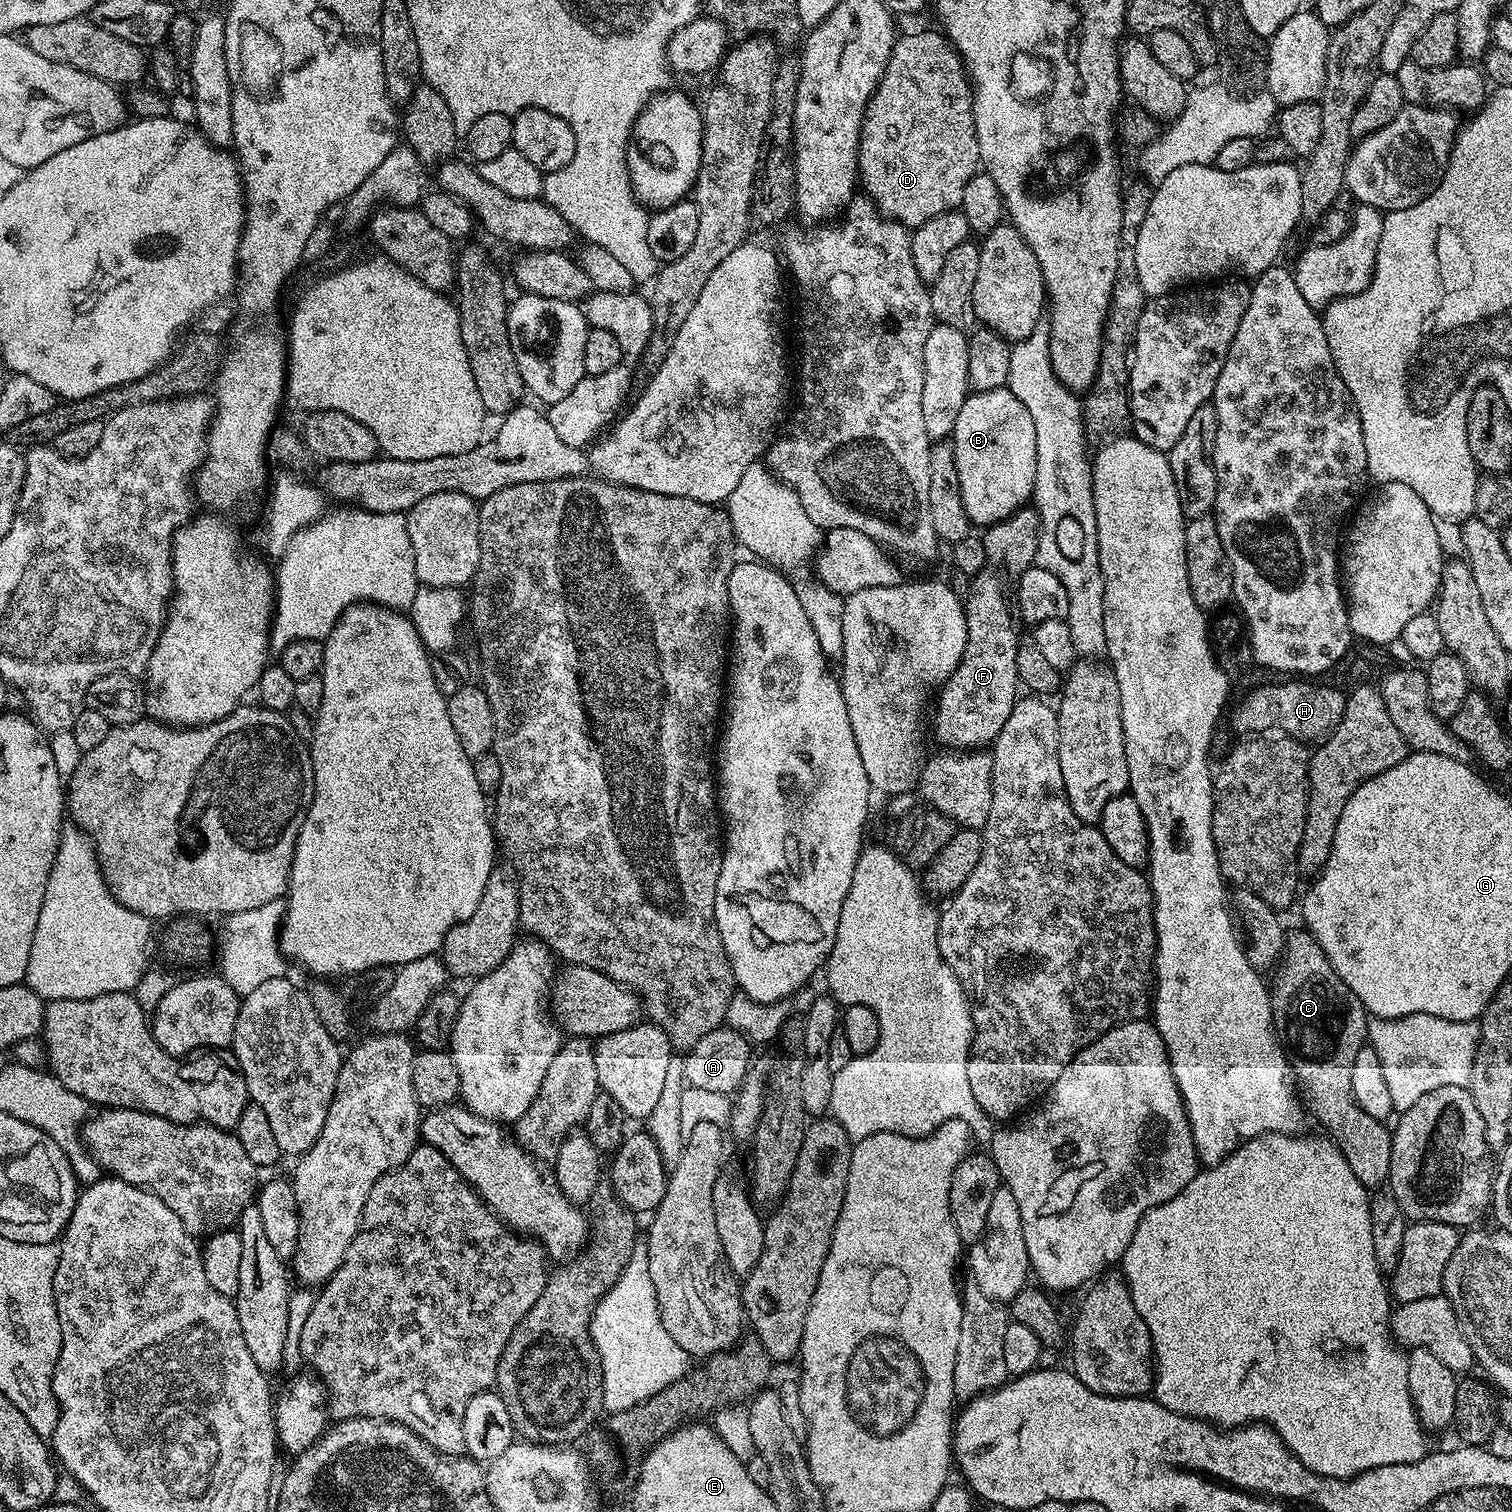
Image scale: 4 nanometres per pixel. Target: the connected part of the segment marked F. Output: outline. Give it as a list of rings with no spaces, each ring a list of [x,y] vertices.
[[[1023,506],[1010,518],[983,529],[984,568],[967,581],[968,596],[963,597],[966,650],[934,700],[936,736],[945,749],[980,750],[991,745],[1014,710],[1018,699],[1018,635],[1010,597],[1021,574],[1035,565],[1039,537],[1040,516],[1032,506]]]

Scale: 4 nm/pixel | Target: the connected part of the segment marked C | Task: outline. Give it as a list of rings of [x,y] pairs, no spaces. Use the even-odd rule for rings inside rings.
[[[1307,930],[1289,931],[1284,941],[1284,955],[1274,969],[1270,980],[1270,995],[1272,998],[1272,1025],[1276,1027],[1276,1035],[1292,1066],[1292,1075],[1298,1085],[1298,1095],[1303,1103],[1305,1113],[1312,1116],[1325,1128],[1327,1139],[1331,1140],[1341,1154],[1350,1162],[1350,1170],[1354,1170],[1354,1178],[1362,1182],[1365,1188],[1375,1188],[1387,1185],[1390,1174],[1390,1150],[1392,1149],[1392,1134],[1389,1125],[1383,1120],[1370,1118],[1354,1102],[1354,1089],[1350,1086],[1350,1077],[1354,1071],[1354,1058],[1358,1058],[1358,1050],[1366,1047],[1368,1040],[1369,1015],[1364,1011],[1362,1002],[1338,978],[1334,966],[1326,958],[1326,954],[1318,942]]]

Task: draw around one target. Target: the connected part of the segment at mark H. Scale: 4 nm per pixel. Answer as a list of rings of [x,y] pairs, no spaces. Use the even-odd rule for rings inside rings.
[[[1288,678],[1285,684],[1264,684],[1261,688],[1256,688],[1240,705],[1236,708],[1232,720],[1236,723],[1236,728],[1240,734],[1264,734],[1269,730],[1279,730],[1285,736],[1293,736],[1296,740],[1305,742],[1323,742],[1328,739],[1328,735],[1338,726],[1338,722],[1344,713],[1345,693],[1339,692],[1336,688],[1327,688],[1320,682],[1309,682],[1304,678]]]

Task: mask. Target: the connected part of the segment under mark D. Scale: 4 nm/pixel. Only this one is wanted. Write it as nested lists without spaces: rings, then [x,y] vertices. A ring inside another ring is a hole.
[[[935,31],[912,32],[909,36],[901,35],[897,39],[895,46],[892,47],[890,58],[886,62],[886,70],[866,106],[864,124],[860,127],[860,149],[856,166],[863,195],[870,197],[876,203],[877,210],[887,220],[896,220],[909,230],[922,226],[922,222],[930,222],[930,218],[938,218],[938,214],[957,211],[962,202],[962,193],[966,191],[966,182],[970,182],[970,178],[974,178],[981,167],[978,138],[974,130],[974,114],[972,113],[972,86],[964,71],[964,62],[943,31]]]

